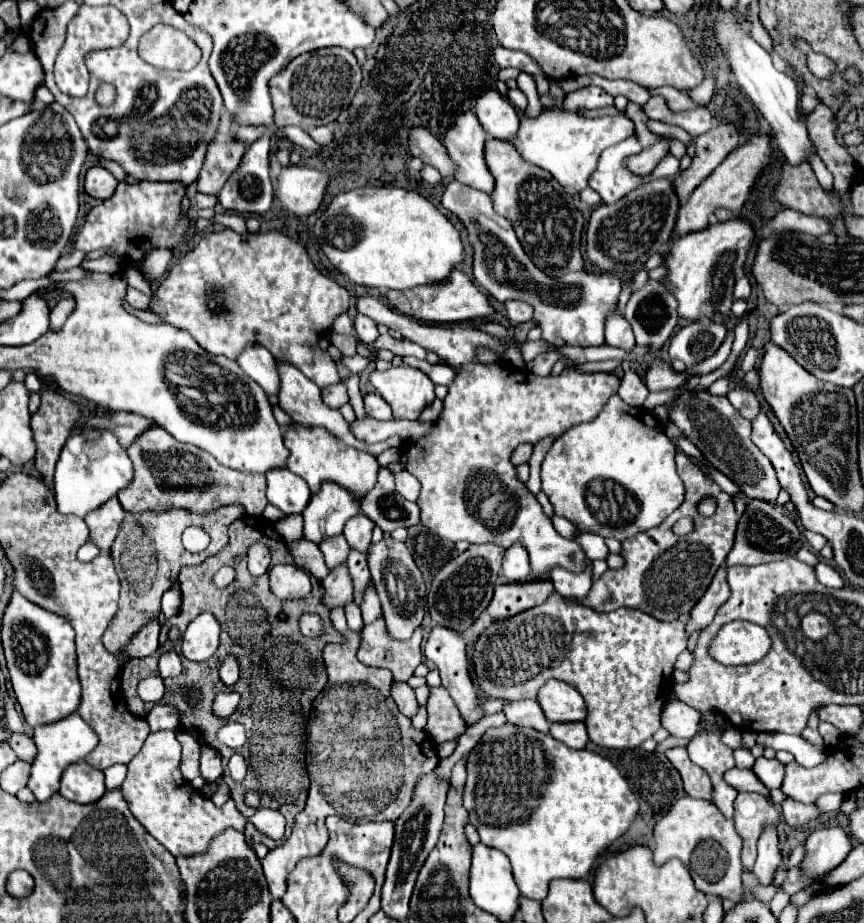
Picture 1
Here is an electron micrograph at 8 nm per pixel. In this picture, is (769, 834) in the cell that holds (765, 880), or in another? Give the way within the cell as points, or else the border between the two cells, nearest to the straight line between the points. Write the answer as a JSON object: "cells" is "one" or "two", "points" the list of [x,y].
{"cells":"one","points":[[771,852]]}

